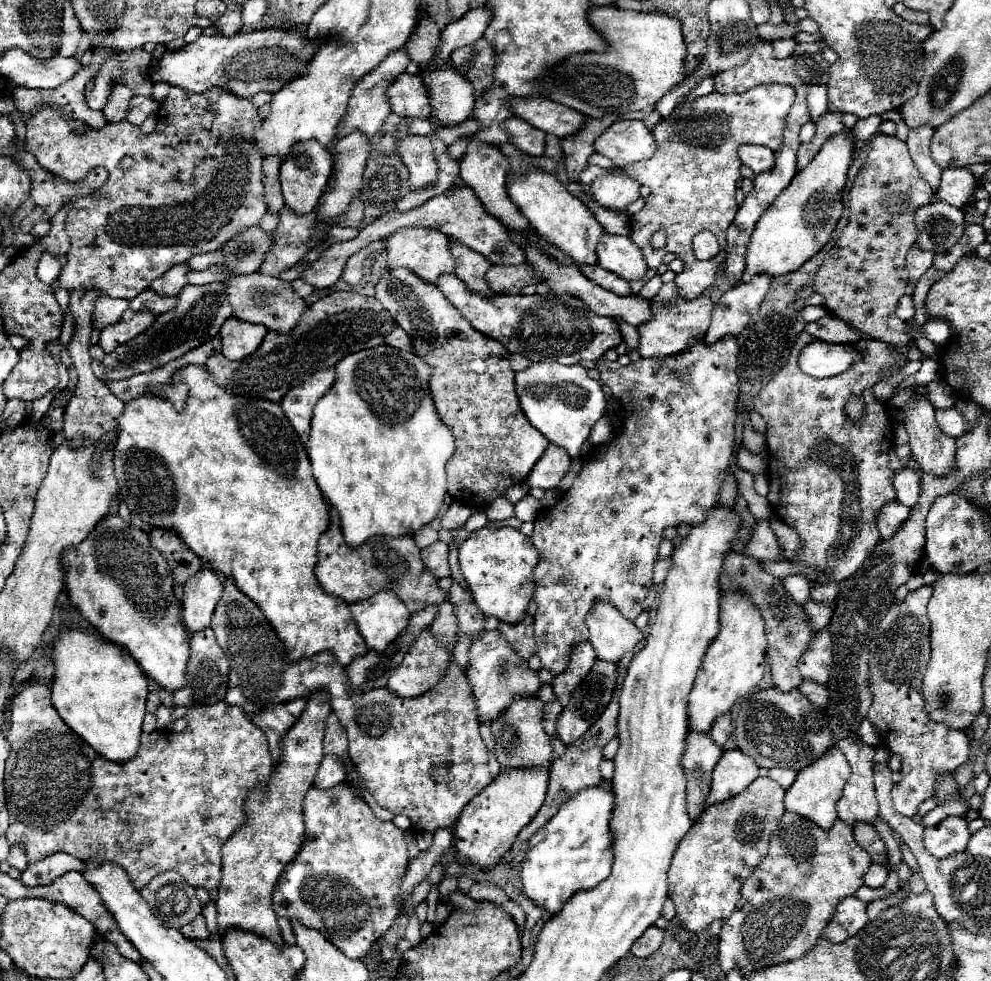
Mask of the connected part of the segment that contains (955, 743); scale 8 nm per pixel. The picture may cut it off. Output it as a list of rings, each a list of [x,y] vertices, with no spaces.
[[[922,585],[910,591],[908,597],[890,607],[890,613],[880,621],[874,647],[870,647],[870,691],[874,695],[870,707],[870,723],[876,727],[878,735],[884,737],[888,751],[902,757],[902,779],[892,787],[894,807],[906,815],[914,817],[916,807],[932,797],[934,781],[940,773],[956,771],[970,755],[968,739],[964,731],[950,729],[946,725],[928,719],[922,697],[922,679],[930,659],[930,625],[926,619],[926,603],[932,595],[930,585]]]

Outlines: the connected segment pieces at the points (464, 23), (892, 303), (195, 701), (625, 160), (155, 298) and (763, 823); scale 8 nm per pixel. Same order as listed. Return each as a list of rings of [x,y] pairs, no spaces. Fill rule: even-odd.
[[[482,5],[474,11],[468,11],[460,23],[452,23],[448,27],[442,29],[442,43],[440,43],[440,63],[444,59],[450,57],[450,53],[458,47],[464,47],[468,43],[474,43],[476,39],[480,39],[488,27],[488,23],[492,21],[492,9],[488,5]]]
[[[876,135],[870,143],[866,163],[850,189],[848,225],[834,247],[826,253],[812,281],[812,289],[824,297],[824,307],[830,315],[840,317],[868,339],[888,343],[896,351],[894,367],[884,367],[880,381],[896,375],[908,363],[910,341],[906,335],[906,323],[894,313],[894,309],[904,295],[904,285],[908,281],[904,257],[916,243],[918,235],[914,211],[932,203],[934,197],[936,193],[912,163],[906,143],[898,137]]]
[[[206,627],[204,631],[196,631],[190,637],[190,657],[188,657],[188,667],[186,667],[186,681],[188,685],[178,689],[174,693],[174,705],[214,705],[216,701],[222,701],[228,689],[228,663],[226,655],[216,643],[214,631]]]
[[[616,121],[596,139],[596,153],[608,157],[620,169],[648,159],[654,147],[654,135],[642,121]]]
[[[146,289],[136,299],[130,301],[130,307],[142,307],[154,315],[160,315],[160,313],[166,313],[172,307],[176,307],[176,301],[178,301],[178,297],[162,297],[158,293]]]
[[[758,777],[740,795],[708,807],[680,841],[668,869],[668,897],[676,903],[676,917],[690,931],[702,931],[714,919],[732,915],[740,885],[768,853],[770,833],[784,813],[784,789]]]

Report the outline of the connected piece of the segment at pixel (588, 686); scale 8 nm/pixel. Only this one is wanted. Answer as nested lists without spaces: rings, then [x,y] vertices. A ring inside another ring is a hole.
[[[596,659],[592,671],[584,677],[584,681],[572,693],[572,699],[570,699],[568,707],[564,707],[560,719],[556,719],[556,733],[564,741],[564,745],[568,745],[568,743],[576,741],[578,737],[582,737],[586,733],[586,729],[602,715],[602,711],[606,709],[606,705],[612,699],[612,691],[616,689],[616,679],[618,679],[618,665]]]

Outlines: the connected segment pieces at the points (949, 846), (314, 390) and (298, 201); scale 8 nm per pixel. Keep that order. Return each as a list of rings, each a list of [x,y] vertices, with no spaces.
[[[946,817],[936,827],[924,829],[924,845],[936,857],[944,859],[956,851],[964,851],[970,833],[964,817]]]
[[[334,369],[318,371],[312,375],[312,379],[304,381],[302,385],[294,387],[284,395],[280,401],[286,417],[290,419],[292,427],[300,435],[302,443],[306,445],[308,433],[310,433],[310,419],[312,419],[312,409],[318,403],[318,399],[332,387],[334,381]]]
[[[316,141],[294,143],[292,151],[288,153],[288,157],[284,159],[280,167],[280,183],[282,183],[282,195],[284,195],[286,205],[298,215],[310,213],[316,207],[320,193],[328,183],[330,173],[332,173],[332,157],[326,147],[322,147]]]

